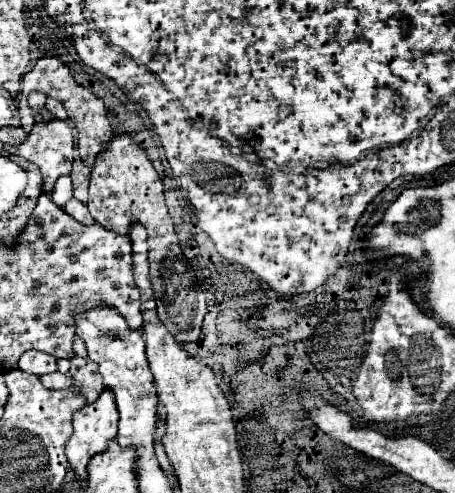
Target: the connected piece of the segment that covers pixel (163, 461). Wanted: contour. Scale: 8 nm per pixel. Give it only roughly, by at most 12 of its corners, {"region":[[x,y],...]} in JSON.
{"region":[[160,441],[154,443],[156,457],[162,471],[174,473],[168,455],[164,453],[164,447]]}

